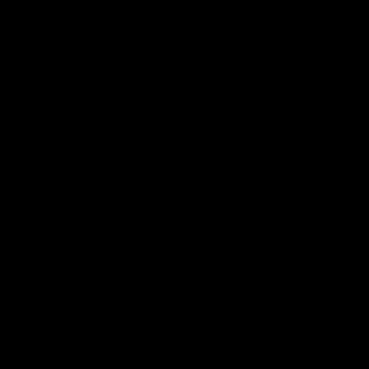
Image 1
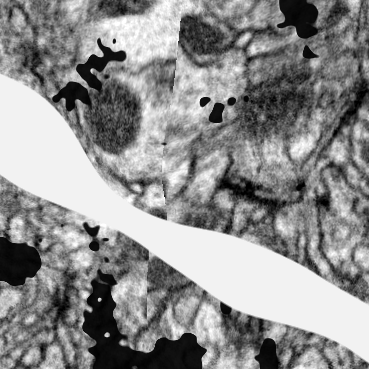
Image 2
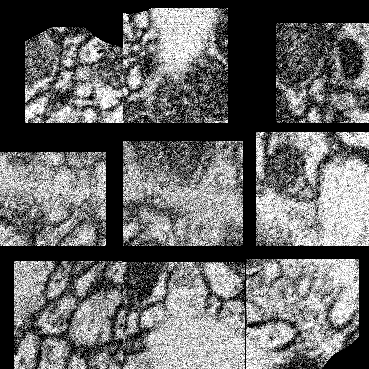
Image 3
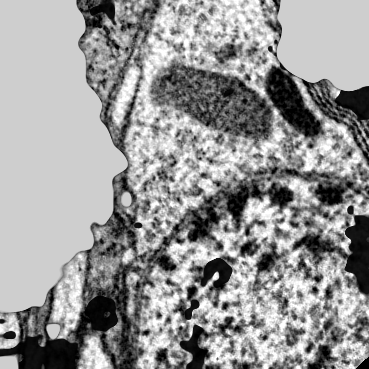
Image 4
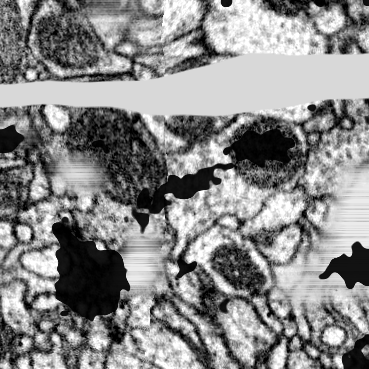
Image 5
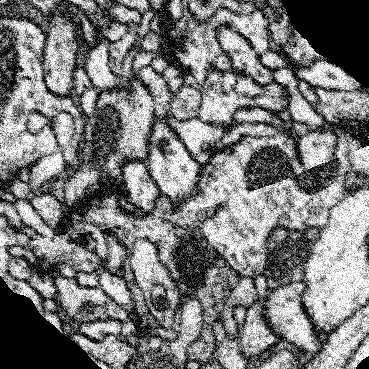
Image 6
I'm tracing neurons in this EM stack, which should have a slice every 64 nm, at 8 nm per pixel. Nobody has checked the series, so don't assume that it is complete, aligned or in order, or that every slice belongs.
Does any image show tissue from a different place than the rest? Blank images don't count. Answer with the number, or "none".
4

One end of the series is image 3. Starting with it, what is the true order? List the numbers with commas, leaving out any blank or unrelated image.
3, 5, 2, 6

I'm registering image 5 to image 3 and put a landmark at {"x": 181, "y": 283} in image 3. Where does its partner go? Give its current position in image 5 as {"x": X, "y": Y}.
{"x": 272, "y": 244}

